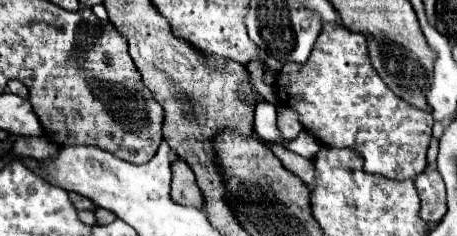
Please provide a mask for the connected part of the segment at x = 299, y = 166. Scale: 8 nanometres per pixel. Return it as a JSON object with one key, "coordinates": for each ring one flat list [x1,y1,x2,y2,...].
{"coordinates":[[275,146,273,148,273,154,281,160,281,164,293,172,295,176,299,176,307,186,313,186,315,184,315,168,313,168,313,160,309,158,303,158,299,154,293,154,289,152,287,148,281,148,281,146]]}

